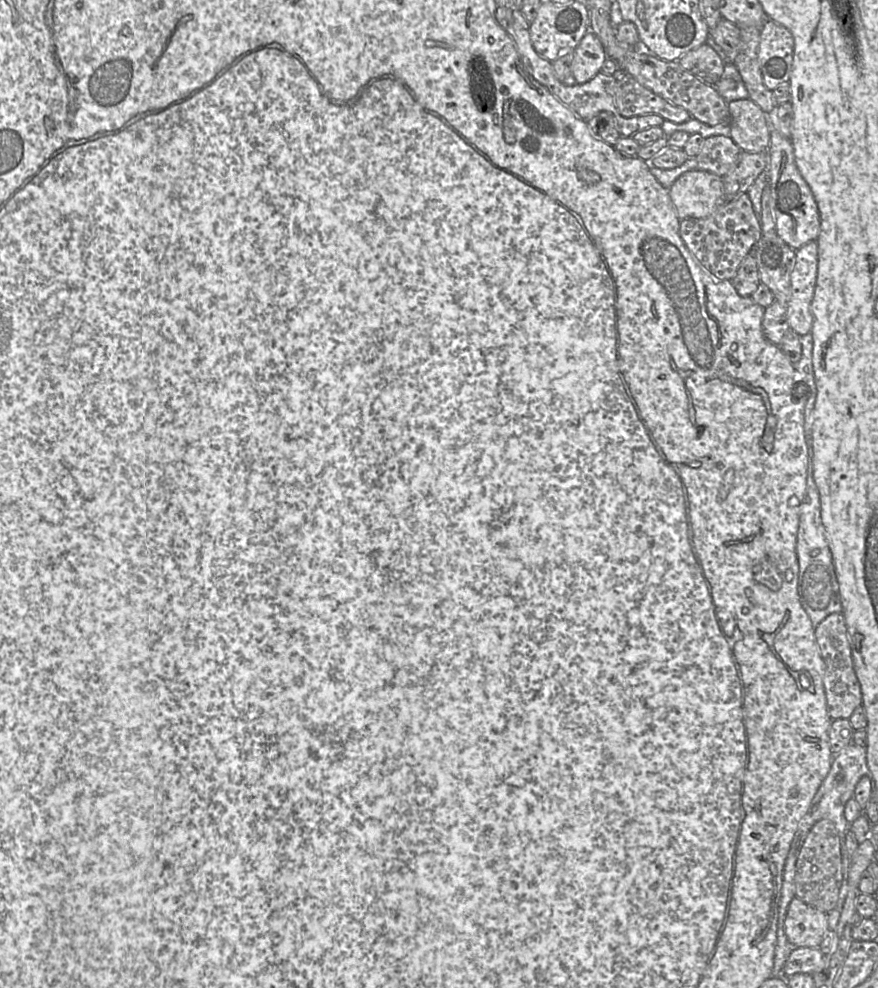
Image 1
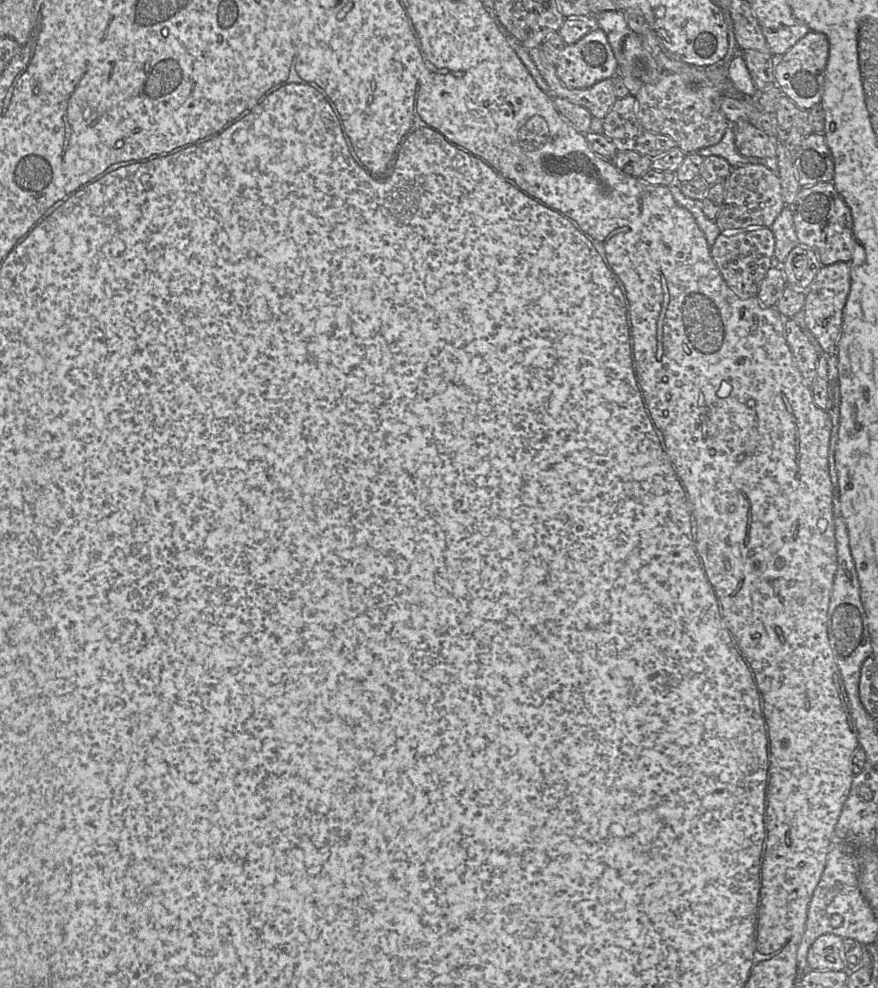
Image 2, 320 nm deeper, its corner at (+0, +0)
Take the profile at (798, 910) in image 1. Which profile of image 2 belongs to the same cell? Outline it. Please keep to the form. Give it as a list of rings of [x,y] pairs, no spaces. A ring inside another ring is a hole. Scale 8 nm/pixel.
[[[833,933],[819,936],[808,950],[807,964],[812,970],[846,970],[843,938]]]

